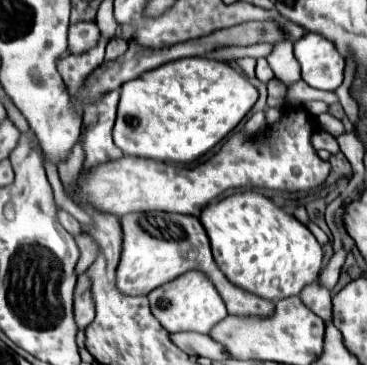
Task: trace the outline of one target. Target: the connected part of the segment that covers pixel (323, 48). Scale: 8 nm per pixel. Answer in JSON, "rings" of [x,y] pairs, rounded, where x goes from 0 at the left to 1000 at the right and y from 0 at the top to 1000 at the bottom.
{"rings":[[[837,90],[804,118],[804,162],[820,178],[820,216],[837,233],[847,233],[858,244],[886,244],[886,249],[913,249],[929,233],[940,162],[907,112],[875,101],[869,90]]]}

